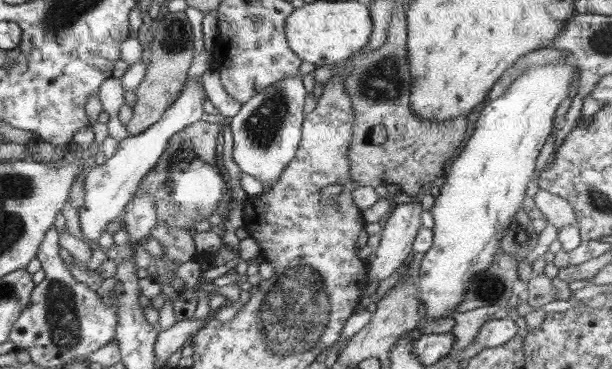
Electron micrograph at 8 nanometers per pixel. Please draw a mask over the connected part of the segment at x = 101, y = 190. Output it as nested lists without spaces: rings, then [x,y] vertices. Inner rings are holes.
[[[201,78],[190,82],[181,90],[180,96],[169,106],[158,122],[149,126],[144,132],[137,135],[128,135],[118,141],[117,152],[108,158],[104,164],[95,165],[86,171],[84,180],[85,203],[79,208],[79,221],[82,234],[90,242],[98,242],[98,239],[110,222],[120,220],[125,211],[125,206],[131,201],[139,184],[162,157],[173,134],[184,130],[193,122],[202,118],[205,110],[203,104],[207,94],[203,89]]]

